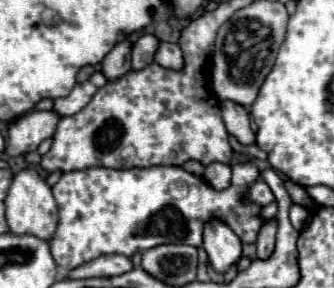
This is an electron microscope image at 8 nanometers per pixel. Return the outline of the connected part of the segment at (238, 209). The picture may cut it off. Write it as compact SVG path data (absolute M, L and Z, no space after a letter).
M239 162L231 166L231 172L231 184L225 190L215 190L203 178L189 174L179 166L151 166L131 170L95 166L87 170L65 172L53 186L53 196L59 206L59 222L51 238L51 254L61 272L71 272L73 268L105 254L123 254L131 258L135 252L143 252L159 244L189 244L199 248L203 244L203 228L209 220L219 220L227 224L243 244L255 244L257 234L267 220L259 216L261 206L245 202L245 196L249 186L259 180L259 168L253 162Z

